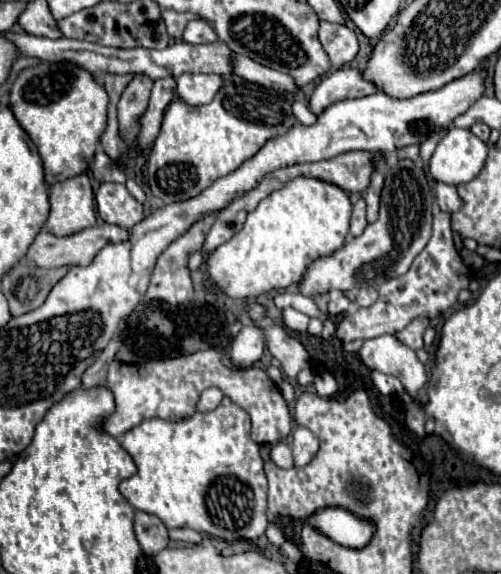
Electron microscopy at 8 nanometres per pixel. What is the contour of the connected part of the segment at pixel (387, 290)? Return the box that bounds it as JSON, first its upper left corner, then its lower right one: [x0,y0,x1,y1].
[336,212,470,342]

